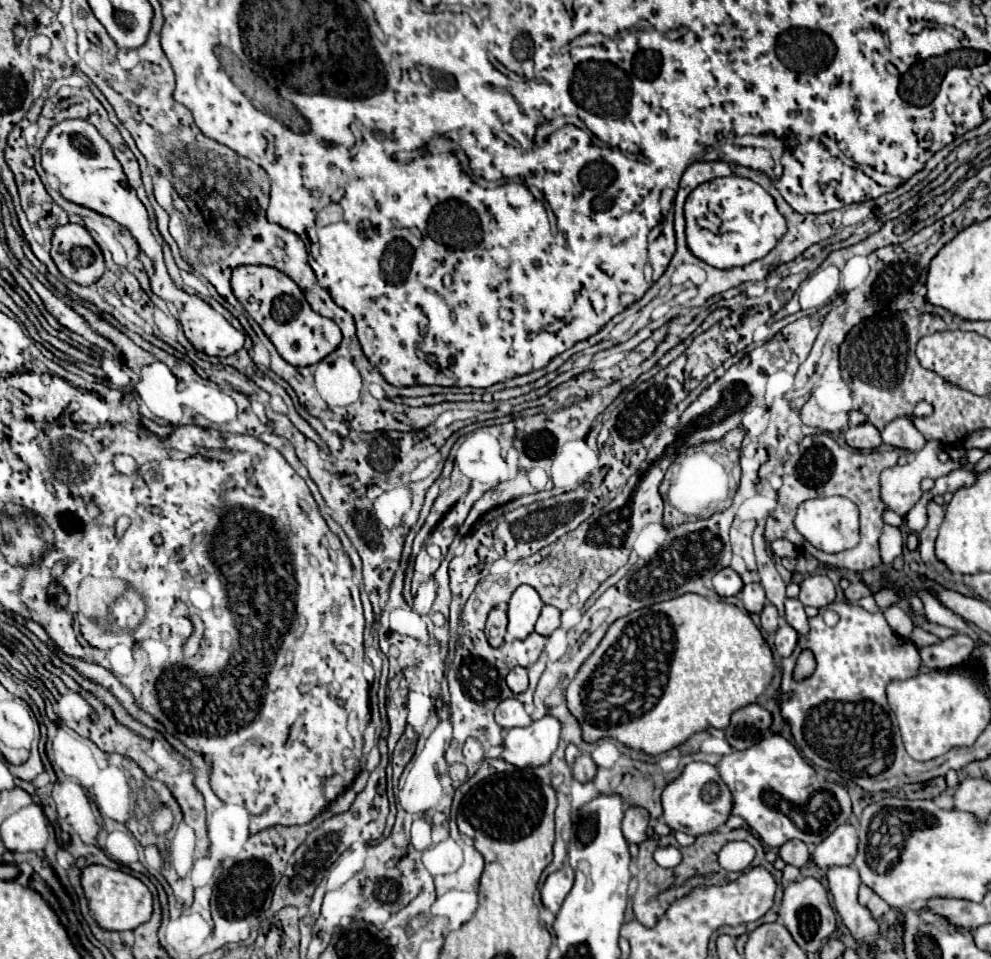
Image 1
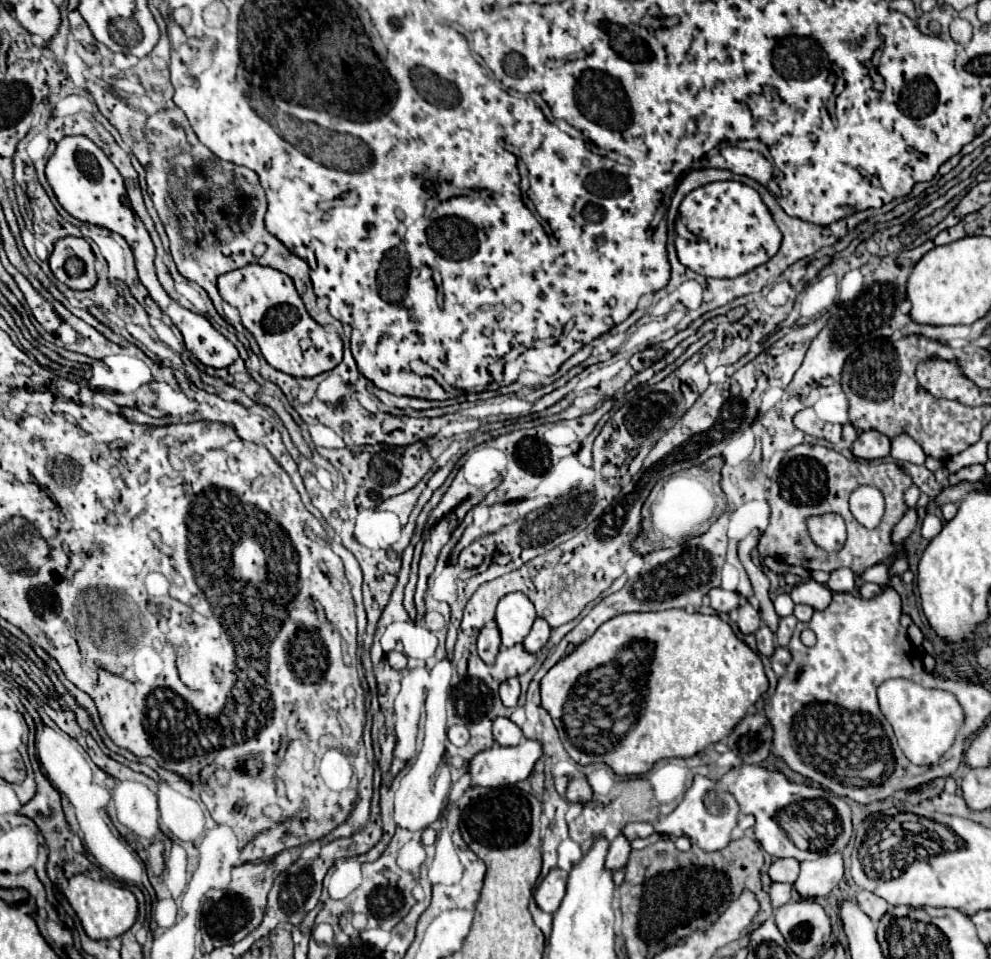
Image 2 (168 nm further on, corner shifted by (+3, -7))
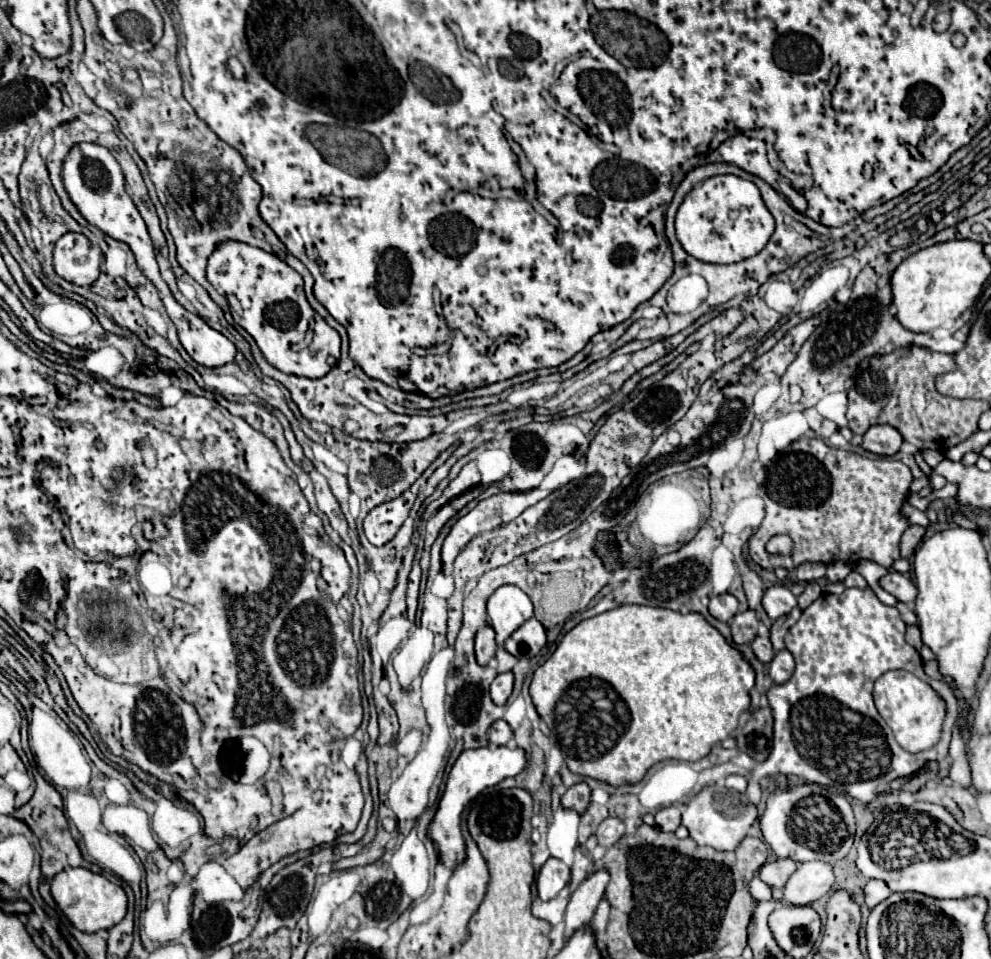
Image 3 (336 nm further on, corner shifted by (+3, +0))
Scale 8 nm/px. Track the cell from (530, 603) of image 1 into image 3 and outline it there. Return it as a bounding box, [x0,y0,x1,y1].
[487,586,533,646]

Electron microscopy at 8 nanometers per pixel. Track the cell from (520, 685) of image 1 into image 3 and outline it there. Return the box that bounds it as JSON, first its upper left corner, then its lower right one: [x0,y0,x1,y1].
[491,672,513,706]

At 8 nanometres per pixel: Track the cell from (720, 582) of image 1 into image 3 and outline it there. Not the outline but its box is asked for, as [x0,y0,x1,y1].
[709,594,739,622]

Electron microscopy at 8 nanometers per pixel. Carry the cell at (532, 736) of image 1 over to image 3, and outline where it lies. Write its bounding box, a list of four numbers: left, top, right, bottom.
[427,746,525,870]

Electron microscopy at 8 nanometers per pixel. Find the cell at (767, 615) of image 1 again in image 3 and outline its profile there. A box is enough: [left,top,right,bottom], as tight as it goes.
[751,636,775,664]

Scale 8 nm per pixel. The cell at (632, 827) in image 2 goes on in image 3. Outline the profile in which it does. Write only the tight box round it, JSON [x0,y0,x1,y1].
[595,818,625,846]

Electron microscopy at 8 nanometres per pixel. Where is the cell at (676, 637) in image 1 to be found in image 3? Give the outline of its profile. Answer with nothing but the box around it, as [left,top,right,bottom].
[529,606,755,786]

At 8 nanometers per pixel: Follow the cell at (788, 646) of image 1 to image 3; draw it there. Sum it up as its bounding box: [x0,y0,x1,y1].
[769,650,795,684]

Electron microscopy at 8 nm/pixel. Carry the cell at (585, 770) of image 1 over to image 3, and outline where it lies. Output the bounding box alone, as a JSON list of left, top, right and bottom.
[561,782,591,814]

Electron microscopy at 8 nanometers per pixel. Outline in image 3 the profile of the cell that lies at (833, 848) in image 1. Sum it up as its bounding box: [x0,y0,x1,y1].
[783,860,835,906]

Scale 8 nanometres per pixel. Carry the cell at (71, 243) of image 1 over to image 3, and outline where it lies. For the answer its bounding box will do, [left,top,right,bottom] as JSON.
[53,232,103,286]

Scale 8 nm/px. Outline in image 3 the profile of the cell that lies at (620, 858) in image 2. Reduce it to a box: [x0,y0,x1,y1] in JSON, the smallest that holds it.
[563,870,609,940]

